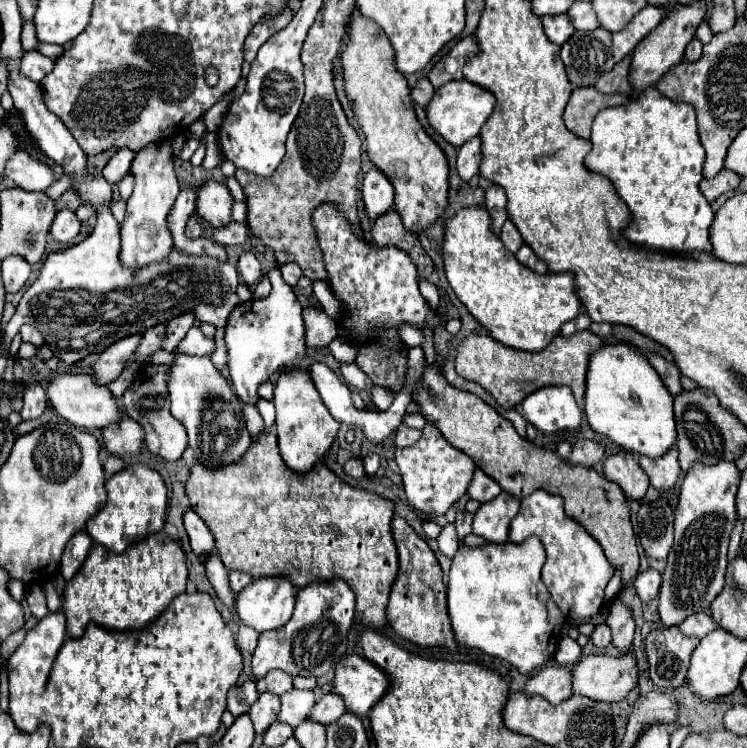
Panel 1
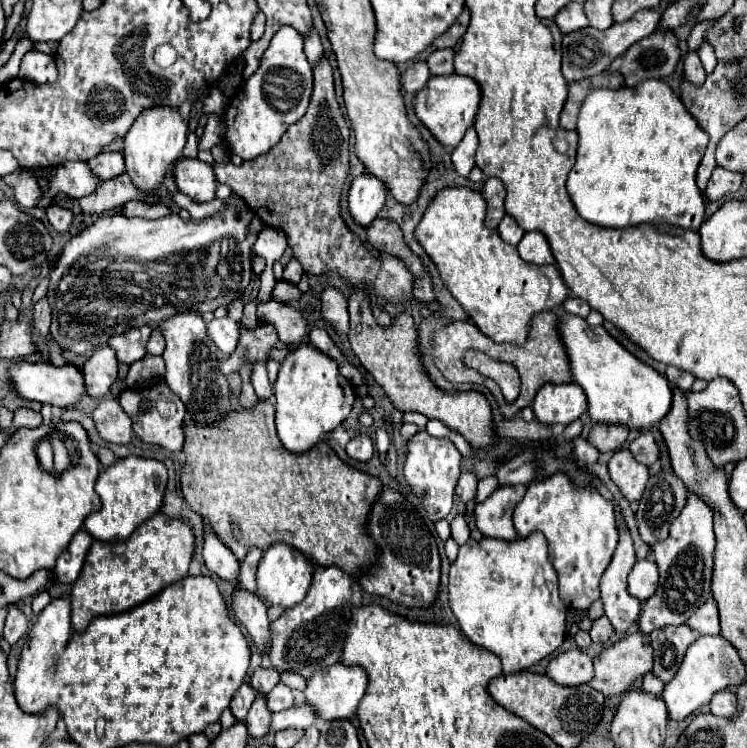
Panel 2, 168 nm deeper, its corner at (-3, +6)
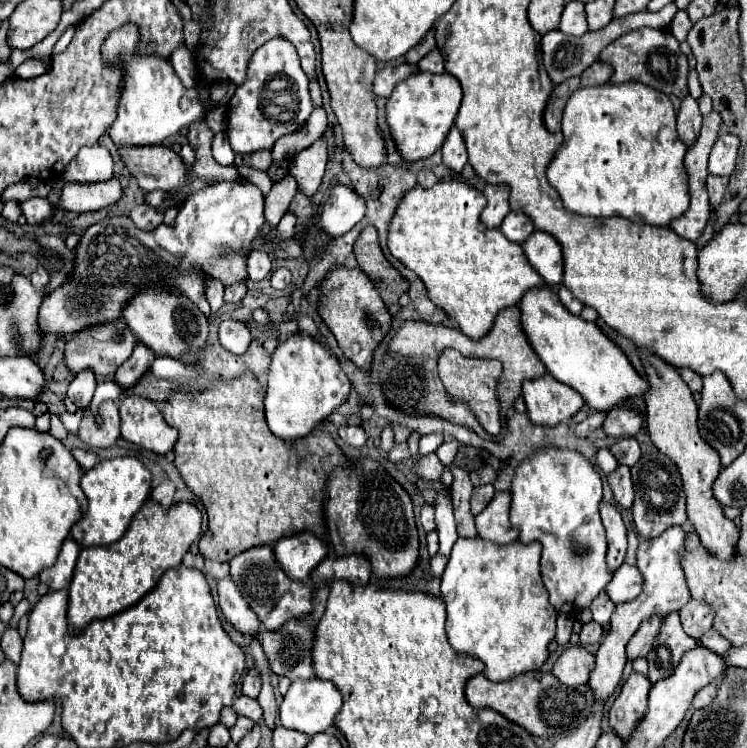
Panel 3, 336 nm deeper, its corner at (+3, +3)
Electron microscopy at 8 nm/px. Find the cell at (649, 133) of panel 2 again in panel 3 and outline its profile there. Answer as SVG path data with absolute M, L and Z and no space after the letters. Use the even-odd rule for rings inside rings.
M643 83L581 87L569 97L563 119L563 143L547 165L547 181L561 195L565 207L587 217L625 217L635 223L669 225L671 219L687 211L689 191L685 185L683 157L687 147L677 139L675 109L669 97Z

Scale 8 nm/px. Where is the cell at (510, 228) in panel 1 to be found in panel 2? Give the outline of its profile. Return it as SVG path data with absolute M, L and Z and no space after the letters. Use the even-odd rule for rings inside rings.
M509 214L501 220L501 224L499 224L499 234L501 234L501 238L507 242L507 244L511 244L511 246L517 246L519 244L519 240L523 238L523 234L525 234L525 230L515 222L515 218L511 218Z

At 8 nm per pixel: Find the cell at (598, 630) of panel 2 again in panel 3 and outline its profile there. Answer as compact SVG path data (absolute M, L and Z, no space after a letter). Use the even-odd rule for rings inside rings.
M589 621L589 623L583 625L579 637L581 637L581 645L593 645L593 643L599 643L601 637L603 637L603 627L601 627L599 623L595 623L595 621Z

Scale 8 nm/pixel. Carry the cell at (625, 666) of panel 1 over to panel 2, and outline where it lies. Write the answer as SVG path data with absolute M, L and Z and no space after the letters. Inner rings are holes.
M627 634L623 640L619 640L617 644L607 646L603 652L599 652L593 660L593 668L595 668L595 676L591 678L591 688L599 690L605 696L617 696L627 692L637 680L641 680L647 672L651 672L653 668L653 652L651 646L647 644L649 636L647 634Z

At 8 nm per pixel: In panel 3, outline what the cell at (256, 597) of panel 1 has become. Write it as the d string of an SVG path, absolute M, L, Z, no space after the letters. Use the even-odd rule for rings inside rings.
M309 531L279 539L275 543L277 561L289 579L295 581L305 581L313 573L313 567L317 567L317 563L327 557L327 553L329 545Z

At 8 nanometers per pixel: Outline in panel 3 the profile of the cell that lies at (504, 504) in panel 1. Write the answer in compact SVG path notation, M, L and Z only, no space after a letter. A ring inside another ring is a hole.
M509 491L497 493L493 501L475 517L479 537L493 541L497 545L509 545L517 541L519 531L515 531L509 521L509 509L511 509L511 493Z

